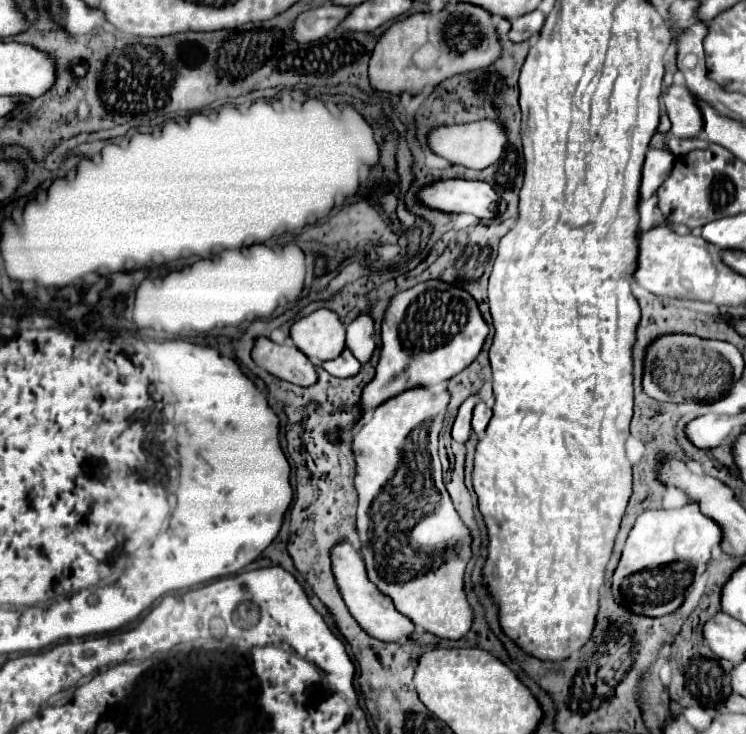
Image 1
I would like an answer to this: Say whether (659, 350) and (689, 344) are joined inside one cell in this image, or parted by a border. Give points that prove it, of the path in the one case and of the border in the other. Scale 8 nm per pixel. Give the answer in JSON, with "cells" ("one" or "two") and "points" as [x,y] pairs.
{"cells":"one","points":[[684,340]]}

